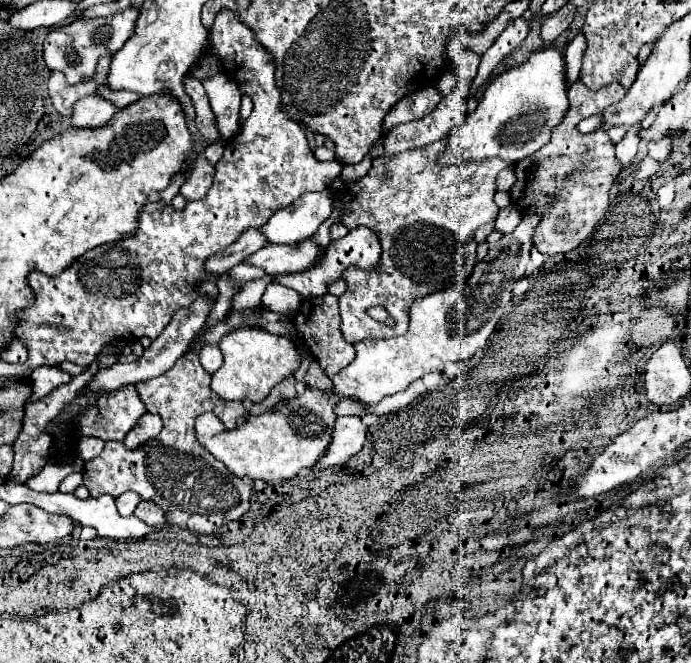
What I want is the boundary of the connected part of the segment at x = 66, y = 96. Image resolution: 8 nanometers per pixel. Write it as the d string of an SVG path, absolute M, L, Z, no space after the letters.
M53 71L49 81L47 81L47 89L49 89L49 97L53 101L53 107L63 115L69 117L71 115L71 107L77 99L95 93L95 83L87 81L87 83L79 83L79 85L69 85L65 83L65 75L59 71Z

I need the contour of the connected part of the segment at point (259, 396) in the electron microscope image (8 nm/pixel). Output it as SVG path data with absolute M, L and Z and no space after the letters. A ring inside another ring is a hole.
M241 327L237 331L231 331L221 339L219 349L225 361L221 369L213 373L211 389L227 401L247 399L259 403L269 395L273 385L277 385L283 377L293 375L293 371L299 367L299 353L295 345L287 337L275 337L259 327Z

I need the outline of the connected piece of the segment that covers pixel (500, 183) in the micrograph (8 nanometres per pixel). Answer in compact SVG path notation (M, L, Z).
M505 167L505 169L499 173L499 177L497 177L497 189L499 189L499 191L509 191L513 183L515 183L513 167Z

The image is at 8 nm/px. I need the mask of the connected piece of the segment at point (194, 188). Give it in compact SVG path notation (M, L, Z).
M197 155L195 163L193 163L193 171L185 179L185 183L183 183L183 187L181 187L179 193L187 201L203 199L207 195L211 183L213 183L213 175L215 175L215 169L209 165L209 161L203 155Z

